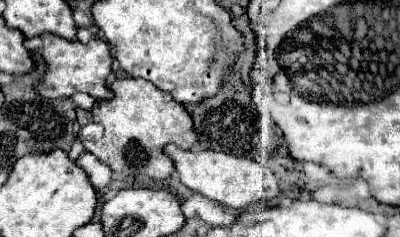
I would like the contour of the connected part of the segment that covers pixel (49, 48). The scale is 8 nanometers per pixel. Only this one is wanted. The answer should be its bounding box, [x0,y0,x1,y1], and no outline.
[34,34,112,100]

